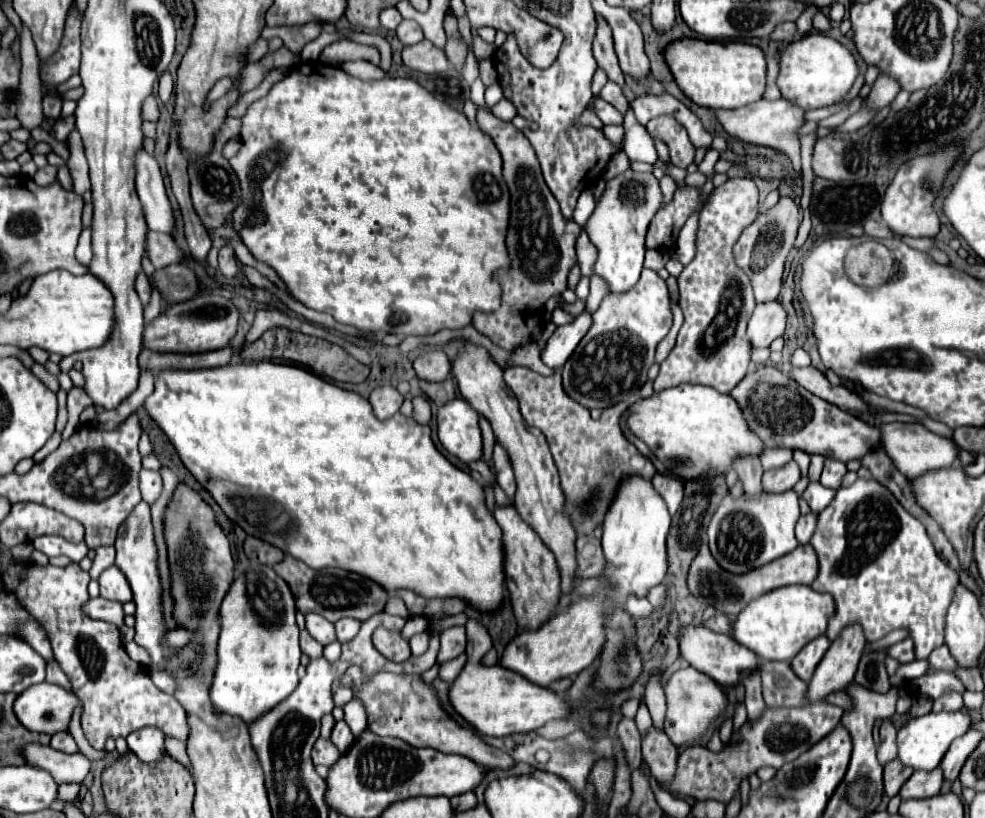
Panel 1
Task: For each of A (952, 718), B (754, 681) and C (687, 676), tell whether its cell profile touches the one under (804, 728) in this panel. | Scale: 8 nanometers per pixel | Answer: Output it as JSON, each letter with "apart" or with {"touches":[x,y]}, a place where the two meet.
{"A":"apart","B":{"touches":[758,717]},"C":{"touches":[692,744]}}

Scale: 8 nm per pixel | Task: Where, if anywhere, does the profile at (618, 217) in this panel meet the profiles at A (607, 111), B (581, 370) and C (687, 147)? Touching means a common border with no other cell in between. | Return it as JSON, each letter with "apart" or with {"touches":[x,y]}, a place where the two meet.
{"A":"apart","B":{"touches":[630,287]},"C":"apart"}

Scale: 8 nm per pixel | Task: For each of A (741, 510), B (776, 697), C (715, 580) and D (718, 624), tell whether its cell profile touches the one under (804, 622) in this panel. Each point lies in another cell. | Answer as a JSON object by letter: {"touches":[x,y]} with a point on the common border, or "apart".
{"A":"apart","B":{"touches":[775,660]},"C":{"touches":[767,592]},"D":{"touches":[731,626]}}

